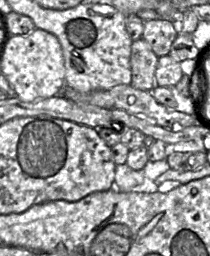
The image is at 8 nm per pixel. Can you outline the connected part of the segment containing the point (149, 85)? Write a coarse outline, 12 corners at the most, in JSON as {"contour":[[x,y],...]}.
{"contour":[[142,38],[131,47],[131,86],[151,91],[157,55]]}

